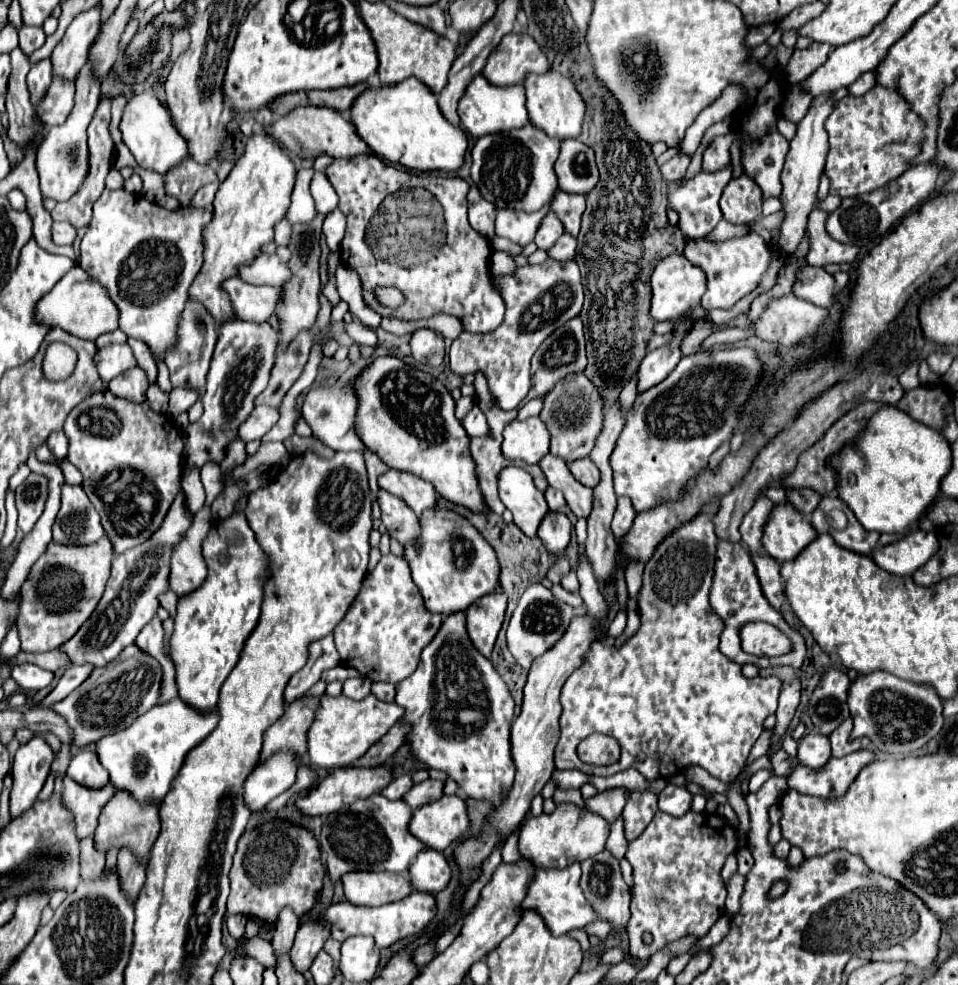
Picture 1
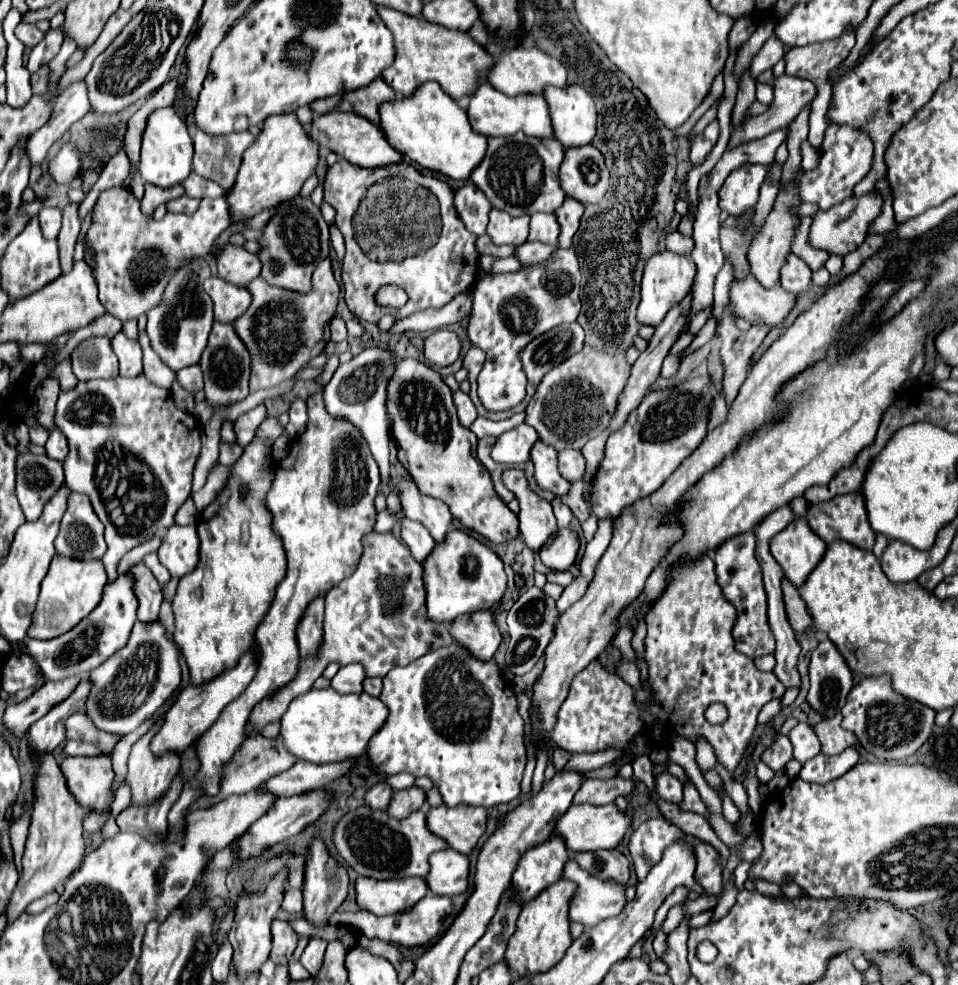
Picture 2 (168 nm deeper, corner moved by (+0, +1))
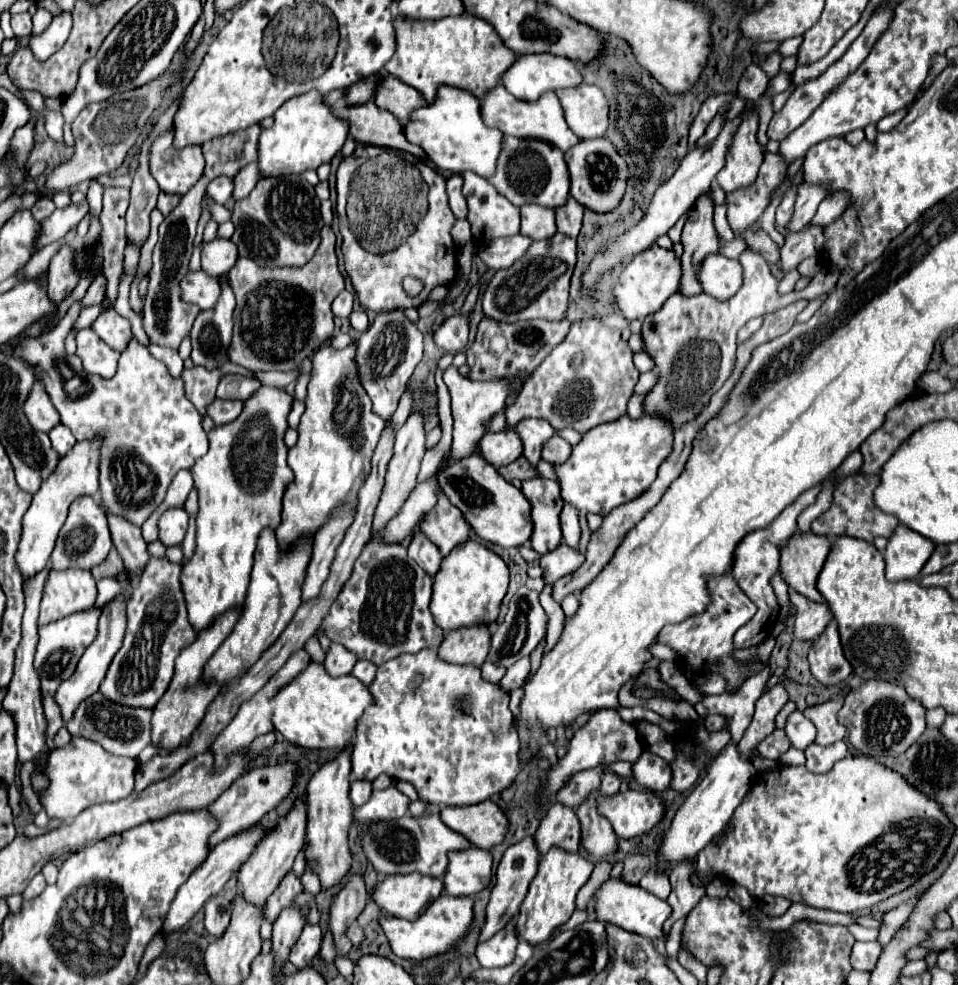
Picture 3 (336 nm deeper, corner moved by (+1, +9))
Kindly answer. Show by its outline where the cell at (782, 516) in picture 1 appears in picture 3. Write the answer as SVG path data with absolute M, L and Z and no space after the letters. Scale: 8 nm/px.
M795 532L793 538L789 538L789 544L781 550L779 572L783 580L799 594L823 602L821 594L815 588L815 582L829 550L829 538L817 536L813 532L809 532L809 536L801 536L801 532Z

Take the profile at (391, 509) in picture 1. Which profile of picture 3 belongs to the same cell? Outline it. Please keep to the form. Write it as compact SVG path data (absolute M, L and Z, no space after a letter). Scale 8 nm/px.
M417 532L417 536L413 536L411 544L409 544L409 556L425 570L429 572L429 576L435 576L435 572L441 566L441 550L433 544L429 544L429 538L421 532Z

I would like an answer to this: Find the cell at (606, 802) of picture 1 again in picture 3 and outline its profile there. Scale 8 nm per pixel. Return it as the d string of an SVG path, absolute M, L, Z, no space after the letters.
M591 768L591 770L585 770L585 772L579 772L575 774L565 786L563 790L557 792L557 802L577 810L581 806L583 800L589 798L591 792L599 790L601 786L601 778L603 778L605 770L603 768Z

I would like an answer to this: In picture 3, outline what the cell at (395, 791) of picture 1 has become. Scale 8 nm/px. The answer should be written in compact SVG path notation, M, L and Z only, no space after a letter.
M355 780L351 784L351 794L349 794L353 806L357 806L357 808L363 806L369 800L371 792L373 792L373 782L371 780Z

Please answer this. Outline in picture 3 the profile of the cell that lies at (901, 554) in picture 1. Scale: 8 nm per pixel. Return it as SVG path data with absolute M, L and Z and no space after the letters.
M897 526L893 536L887 542L885 548L885 576L889 582L909 580L917 578L919 570L925 566L929 556L933 554L935 544L931 540L925 540L923 536L917 536L917 532Z

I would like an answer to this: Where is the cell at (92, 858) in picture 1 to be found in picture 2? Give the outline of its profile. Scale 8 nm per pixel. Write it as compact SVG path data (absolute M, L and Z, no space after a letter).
M152 715L150 719L146 720L144 724L141 724L136 730L123 736L115 747L113 755L111 756L112 768L115 773L114 782L112 784L112 792L116 793L120 784L124 781L127 773L127 763L133 744L140 739L150 728L152 724L157 720L155 715Z

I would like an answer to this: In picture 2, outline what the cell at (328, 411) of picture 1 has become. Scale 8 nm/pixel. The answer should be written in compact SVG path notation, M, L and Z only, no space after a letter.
M386 346L386 348L364 348L360 354L356 354L350 362L340 364L330 380L330 384L324 386L324 400L326 400L326 410L336 416L346 416L368 440L370 450L374 452L374 458L378 462L380 469L381 483L377 494L381 494L381 486L387 482L390 475L390 416L386 412L386 388L388 382L392 380L396 372L398 358L396 354Z

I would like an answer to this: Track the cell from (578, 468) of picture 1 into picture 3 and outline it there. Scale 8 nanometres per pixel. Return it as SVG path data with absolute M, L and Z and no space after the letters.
M553 436L545 446L543 446L543 460L551 462L551 464L561 464L561 460L569 460L569 452L571 452L571 444L565 442L561 436Z

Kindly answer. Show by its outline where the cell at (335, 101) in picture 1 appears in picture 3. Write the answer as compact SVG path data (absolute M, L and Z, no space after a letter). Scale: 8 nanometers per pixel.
M381 72L373 102L377 102L379 108L385 108L393 116L397 116L401 122L407 122L409 114L415 108L421 108L427 104L415 88L403 84L395 76L391 76L389 72Z

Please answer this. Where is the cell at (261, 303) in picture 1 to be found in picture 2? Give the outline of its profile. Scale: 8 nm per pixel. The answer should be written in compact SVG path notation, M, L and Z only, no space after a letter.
M210 276L204 282L204 292L212 298L214 318L218 322L234 322L250 306L250 292L246 288L226 284L218 276Z

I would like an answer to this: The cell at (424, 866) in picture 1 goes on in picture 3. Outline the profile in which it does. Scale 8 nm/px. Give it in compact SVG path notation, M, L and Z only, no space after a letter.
M477 846L465 852L449 852L449 870L445 870L443 884L449 896L475 896L489 886L491 854Z

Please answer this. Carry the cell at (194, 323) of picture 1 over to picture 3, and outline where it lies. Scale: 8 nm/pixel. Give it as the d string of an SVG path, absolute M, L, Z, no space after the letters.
M201 180L181 198L181 204L165 216L165 220L159 226L159 242L153 250L153 266L149 270L149 288L143 308L143 328L151 340L151 344L165 346L165 348L179 348L181 342L189 336L193 328L193 320L201 310L197 310L197 304L185 304L181 300L181 278L189 274L189 258L193 252L193 240L197 232L197 222L201 216L201 198L205 192L205 186Z

